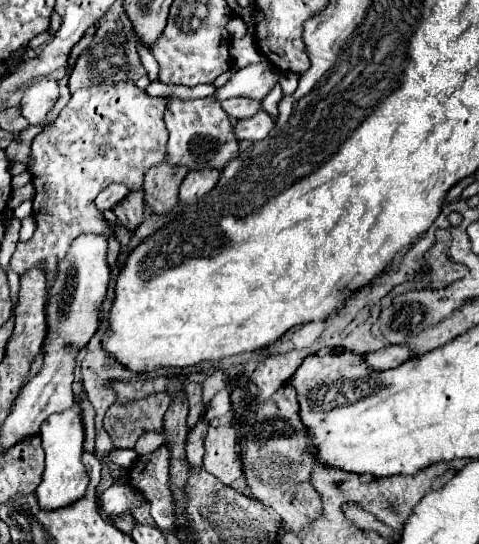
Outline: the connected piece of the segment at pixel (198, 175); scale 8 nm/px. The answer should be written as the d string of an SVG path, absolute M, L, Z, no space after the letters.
M205 168L205 170L191 170L185 176L185 182L181 182L181 190L179 190L179 200L183 204L195 204L199 202L205 192L209 192L215 184L217 184L219 172Z

